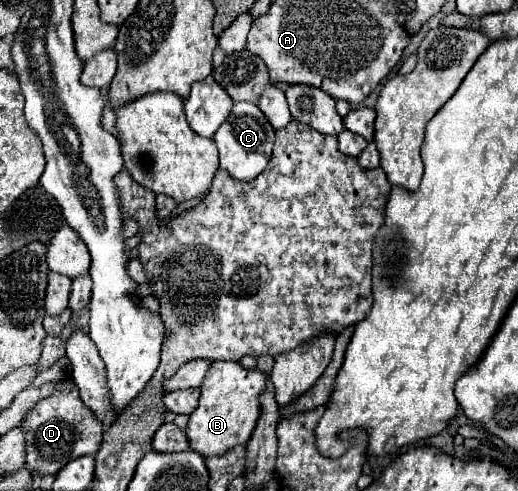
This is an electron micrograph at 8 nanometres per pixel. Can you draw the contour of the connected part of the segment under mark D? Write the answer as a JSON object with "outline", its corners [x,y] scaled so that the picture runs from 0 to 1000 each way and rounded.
{"outline":[[[137,770],[118,774],[118,786],[102,807],[71,819],[44,864],[52,892],[48,949],[71,957],[75,965],[110,965],[133,937],[180,929],[199,896],[199,864],[172,839],[172,831],[164,831]]]}

